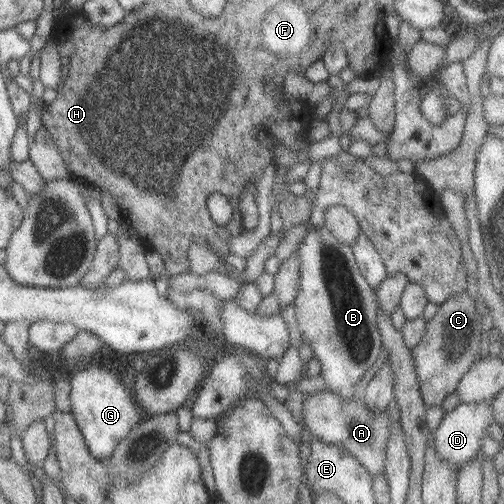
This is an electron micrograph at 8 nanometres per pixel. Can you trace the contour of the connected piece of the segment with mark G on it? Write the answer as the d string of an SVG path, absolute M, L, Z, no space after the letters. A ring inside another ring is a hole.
M87 368L81 372L72 372L69 376L70 409L77 429L81 434L88 456L101 460L109 457L115 446L131 428L143 422L146 414L137 406L133 395L127 393L125 386L107 370Z

